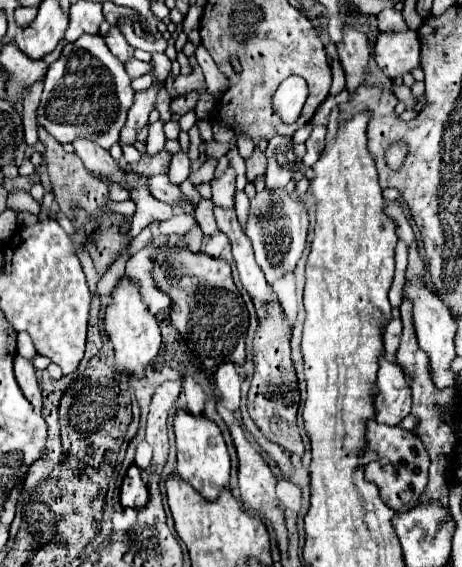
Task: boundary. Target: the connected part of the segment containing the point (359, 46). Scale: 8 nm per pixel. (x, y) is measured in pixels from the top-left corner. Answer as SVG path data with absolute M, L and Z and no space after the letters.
M344 24L342 34L342 42L338 42L336 48L346 72L346 88L356 90L364 78L364 70L370 56L368 38L362 32L358 32L352 24Z

